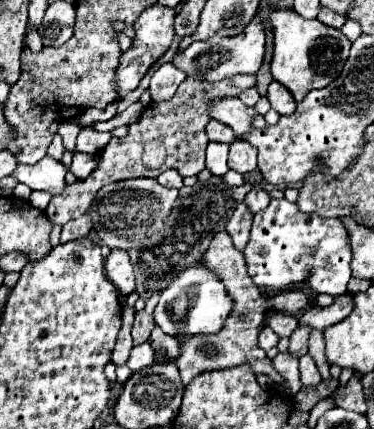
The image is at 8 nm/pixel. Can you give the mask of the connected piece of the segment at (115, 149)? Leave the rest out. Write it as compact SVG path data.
M197 75L187 77L175 97L171 101L151 103L141 119L129 125L129 135L123 139L113 137L109 145L99 155L99 167L83 181L75 181L73 185L65 187L63 191L63 203L49 203L45 209L47 219L53 225L65 225L71 219L77 219L85 215L97 195L97 191L103 185L125 181L133 177L159 177L167 169L179 171L183 177L197 175L205 169L205 149L207 149L207 135L205 125L209 123L209 103L223 97L237 97L241 91L255 87L257 77L255 75L237 75L229 77L217 83L205 83L203 79L197 79Z

